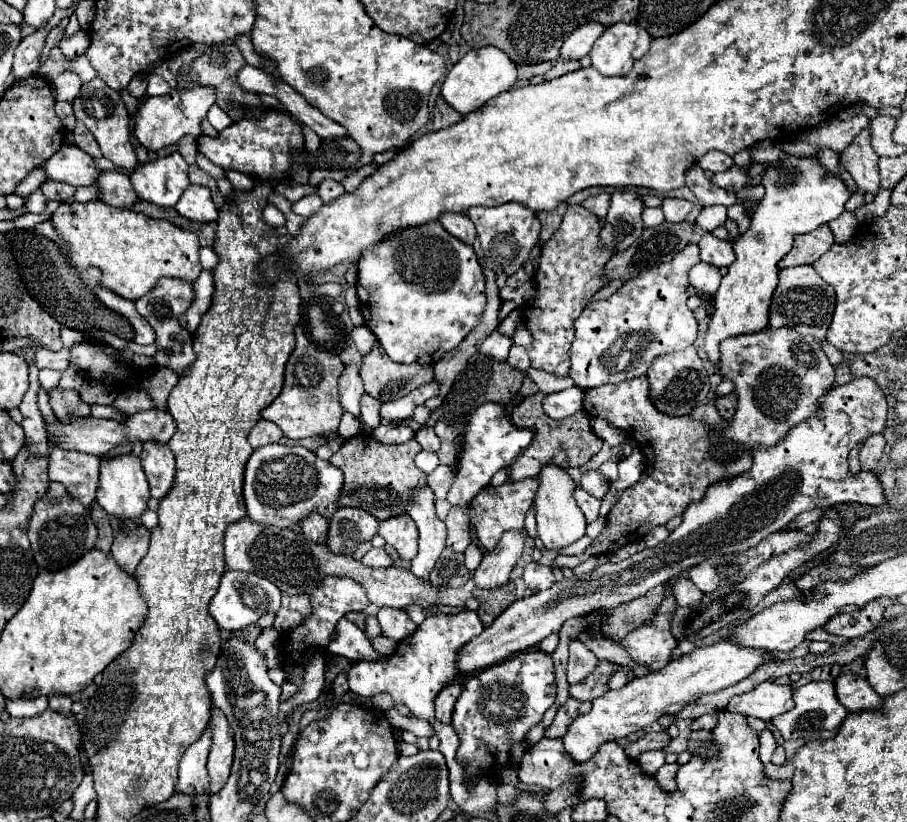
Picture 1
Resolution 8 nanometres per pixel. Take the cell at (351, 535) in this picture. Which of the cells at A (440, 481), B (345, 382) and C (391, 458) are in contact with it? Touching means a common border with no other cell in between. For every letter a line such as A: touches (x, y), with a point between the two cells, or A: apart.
A: apart
B: apart
C: touches (362, 510)

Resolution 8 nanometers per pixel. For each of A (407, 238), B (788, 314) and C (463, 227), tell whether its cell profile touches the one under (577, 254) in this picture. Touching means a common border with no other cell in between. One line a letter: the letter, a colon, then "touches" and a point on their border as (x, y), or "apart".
A: apart
B: apart
C: apart

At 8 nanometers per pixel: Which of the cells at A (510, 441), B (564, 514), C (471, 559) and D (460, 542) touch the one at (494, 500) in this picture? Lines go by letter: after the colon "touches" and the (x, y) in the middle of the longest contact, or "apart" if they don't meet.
A: touches (477, 494)
B: touches (535, 492)
C: touches (479, 546)
D: touches (470, 523)

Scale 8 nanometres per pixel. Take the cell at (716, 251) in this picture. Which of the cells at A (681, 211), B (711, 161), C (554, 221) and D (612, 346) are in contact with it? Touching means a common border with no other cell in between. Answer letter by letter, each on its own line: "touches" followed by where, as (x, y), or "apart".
A: apart
B: apart
C: apart
D: touches (698, 252)

